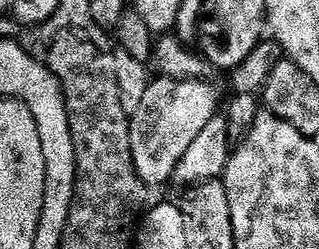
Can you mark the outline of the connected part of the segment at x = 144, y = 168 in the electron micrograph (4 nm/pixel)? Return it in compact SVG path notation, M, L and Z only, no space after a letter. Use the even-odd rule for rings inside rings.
M155 77L144 92L139 107L128 118L132 160L141 182L147 188L169 183L184 152L192 146L192 140L208 128L219 110L218 90L210 80L181 82L175 78Z

